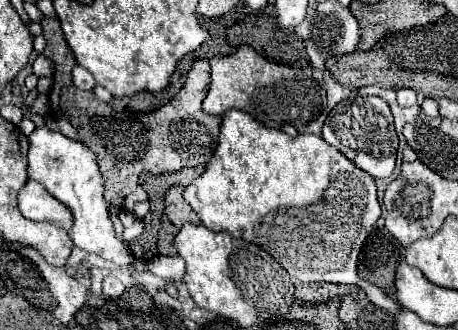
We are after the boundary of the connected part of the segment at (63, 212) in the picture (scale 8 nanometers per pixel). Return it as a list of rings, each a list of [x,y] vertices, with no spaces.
[[[28,180],[28,184],[20,190],[18,206],[26,218],[36,222],[50,222],[64,230],[70,230],[74,220],[70,208],[62,206],[62,202],[56,202],[54,196],[34,180]]]

